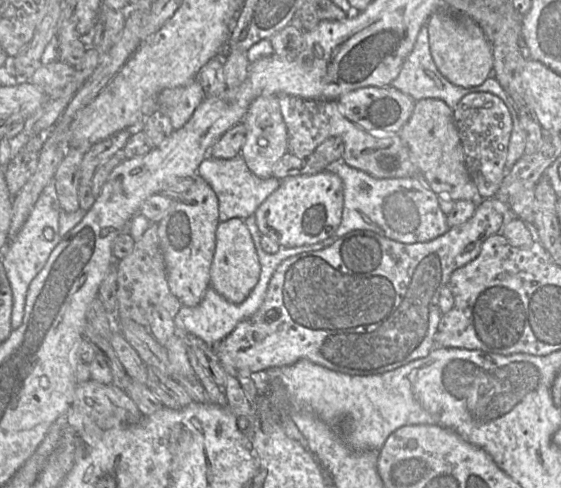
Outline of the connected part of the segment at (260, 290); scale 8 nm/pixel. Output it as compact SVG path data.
M250 216L244 220L255 245L258 260L260 264L260 276L256 286L253 288L249 296L240 304L234 304L227 301L224 297L216 292L213 287L209 287L205 292L201 302L195 307L184 307L176 314L174 322L176 328L184 333L194 335L202 339L209 346L216 346L218 342L228 337L243 320L253 315L262 305L269 282L276 268L286 259L311 251L325 249L335 243L339 238L332 235L325 240L311 245L303 245L292 248L280 248L275 254L269 254L262 250L260 245L261 237L263 236L256 224L255 217Z

